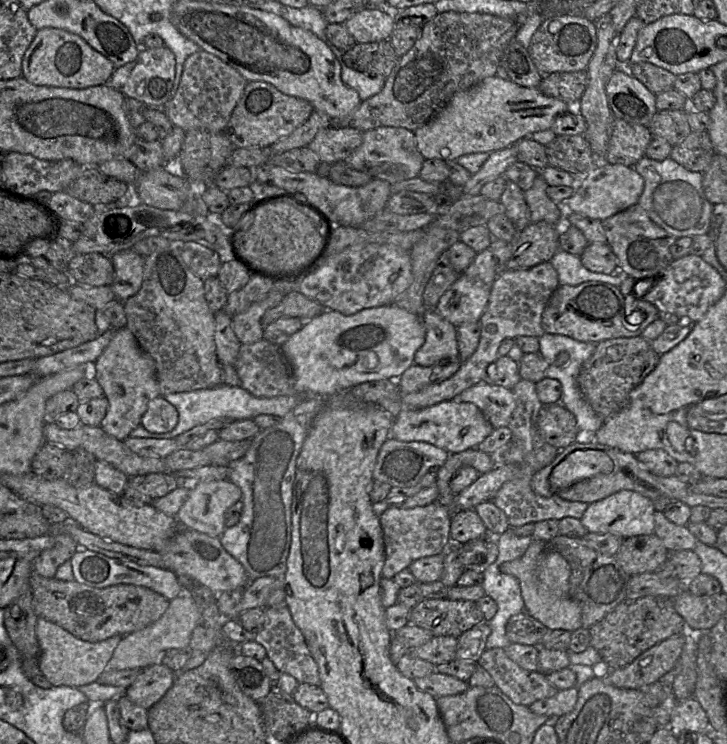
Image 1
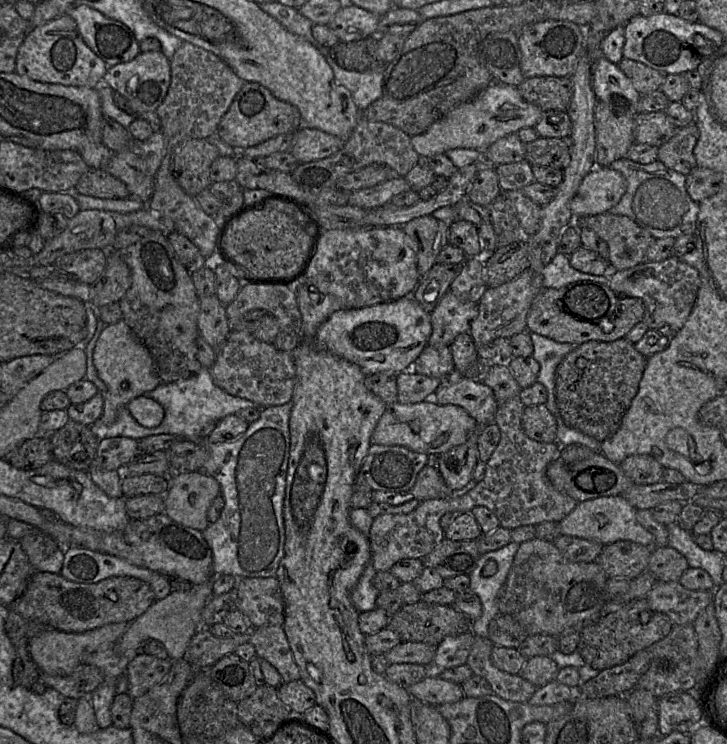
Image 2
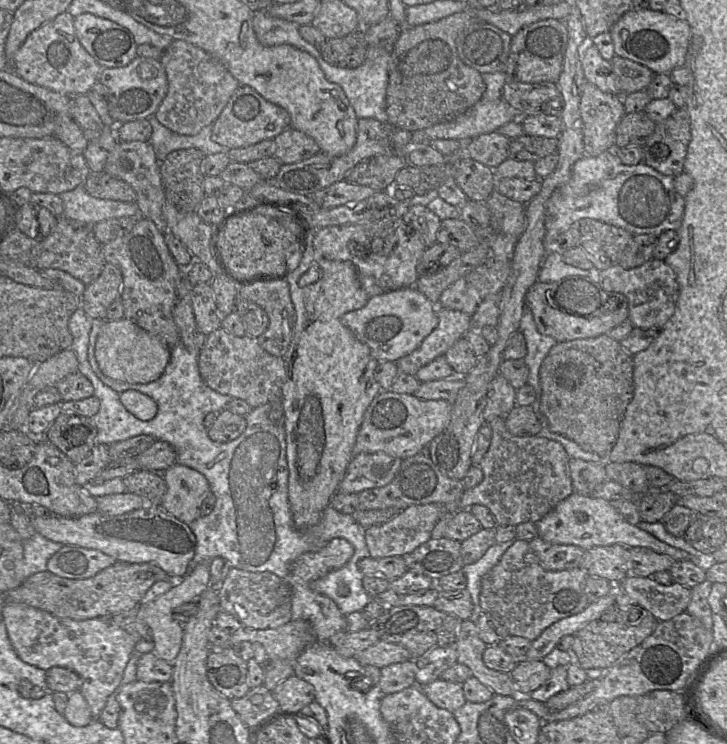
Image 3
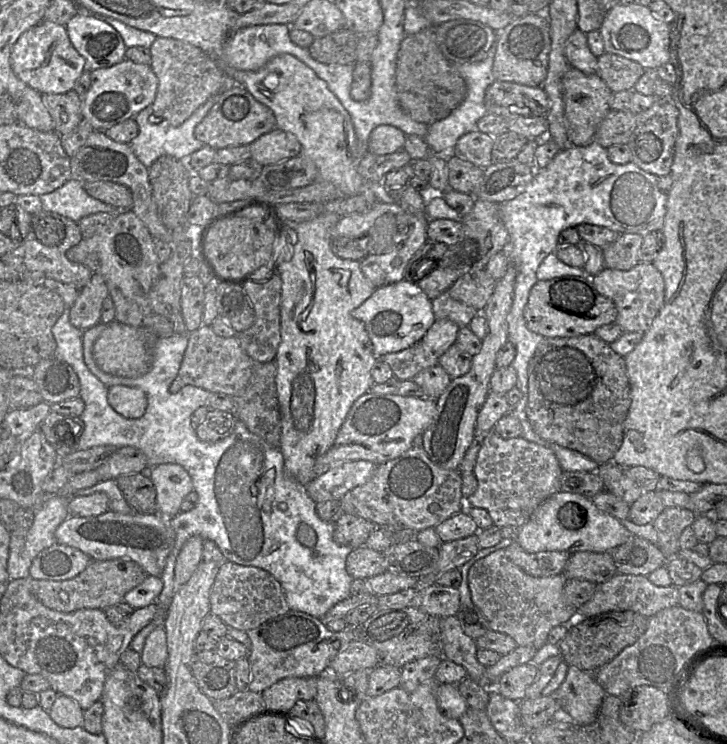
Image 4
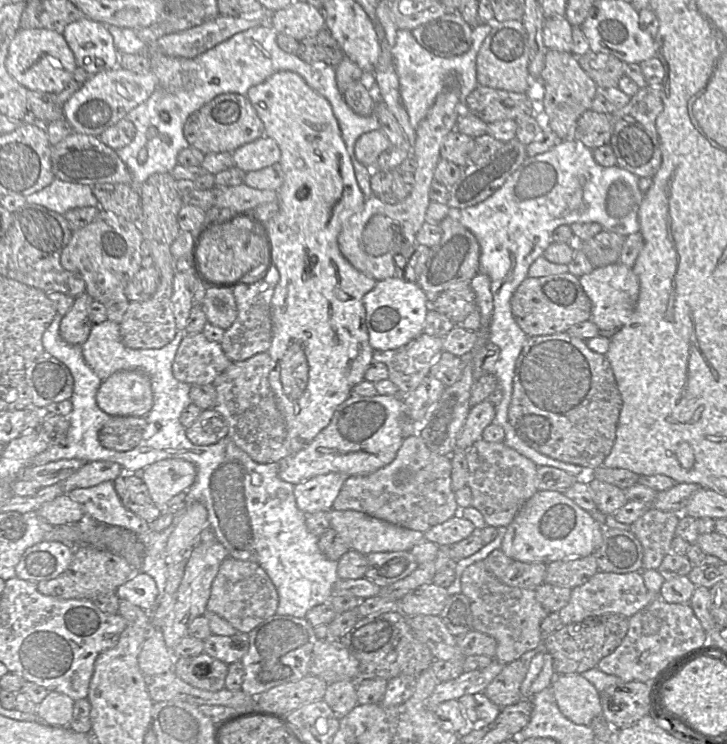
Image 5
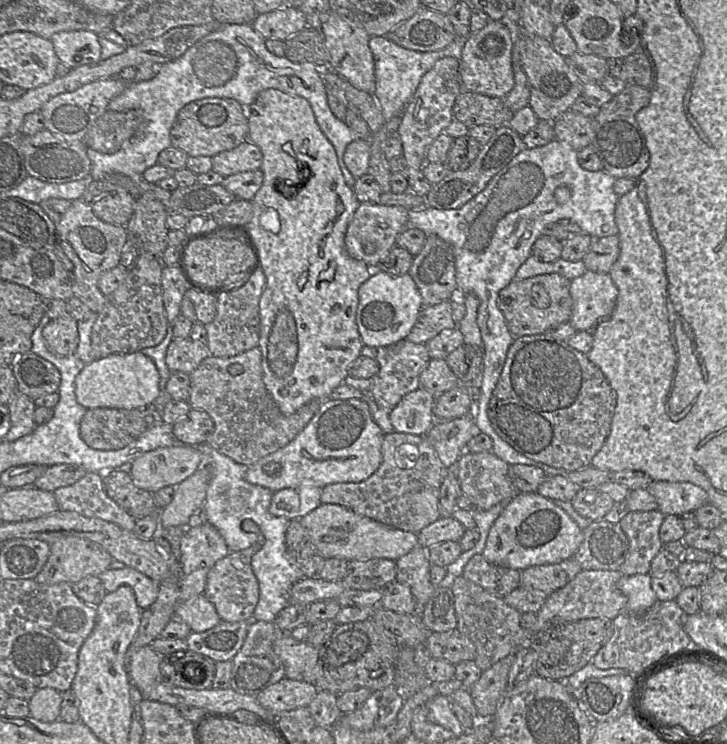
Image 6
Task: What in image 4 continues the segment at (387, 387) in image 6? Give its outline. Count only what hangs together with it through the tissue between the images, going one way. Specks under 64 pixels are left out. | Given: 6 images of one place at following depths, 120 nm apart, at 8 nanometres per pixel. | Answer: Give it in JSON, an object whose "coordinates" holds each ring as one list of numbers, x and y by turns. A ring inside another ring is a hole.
{"coordinates":[[436,319,425,335,411,347,378,359,387,363,395,378,412,380,420,371,438,364,439,358,456,343,460,327,447,319]]}

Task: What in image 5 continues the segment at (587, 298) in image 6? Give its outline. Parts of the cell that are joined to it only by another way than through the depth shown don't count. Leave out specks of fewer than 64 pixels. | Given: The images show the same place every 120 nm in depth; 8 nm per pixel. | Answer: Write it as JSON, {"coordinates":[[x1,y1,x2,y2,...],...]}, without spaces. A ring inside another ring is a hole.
{"coordinates":[[621,263,595,267,590,273,580,276,579,281,591,301,590,321,598,327,599,335,611,336,630,320,640,292,638,276,631,267]]}

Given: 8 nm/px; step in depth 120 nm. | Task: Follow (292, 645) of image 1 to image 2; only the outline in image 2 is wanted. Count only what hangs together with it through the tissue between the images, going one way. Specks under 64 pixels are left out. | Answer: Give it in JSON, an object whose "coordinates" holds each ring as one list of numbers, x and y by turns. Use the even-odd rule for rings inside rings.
{"coordinates":[[265,626,252,629,249,642,255,647,257,657,267,660,281,675,283,682,300,680,300,671,282,626]]}

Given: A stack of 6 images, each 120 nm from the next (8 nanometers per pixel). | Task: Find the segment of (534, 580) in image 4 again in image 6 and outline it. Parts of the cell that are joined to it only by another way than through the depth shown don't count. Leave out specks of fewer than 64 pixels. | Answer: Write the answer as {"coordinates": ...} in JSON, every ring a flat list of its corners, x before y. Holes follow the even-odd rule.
{"coordinates":[[462,575,455,579,451,590,455,599,457,629,474,643,474,661,482,671,491,668,530,641,532,631,527,631,521,626,521,613,507,605,503,597,486,591]]}

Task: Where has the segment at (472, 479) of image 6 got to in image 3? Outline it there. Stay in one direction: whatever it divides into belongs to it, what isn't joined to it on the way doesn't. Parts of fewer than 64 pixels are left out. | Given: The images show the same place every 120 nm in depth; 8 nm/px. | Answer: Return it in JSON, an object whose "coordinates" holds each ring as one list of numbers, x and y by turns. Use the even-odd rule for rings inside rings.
{"coordinates":[[504,417,492,419,487,426,492,431,492,441,478,465,483,472,483,481,474,488,464,490,458,510,483,505,491,512,498,526,517,526,525,522,538,522,559,502,574,493,568,464,570,457,558,442,539,436,514,436,507,430]]}

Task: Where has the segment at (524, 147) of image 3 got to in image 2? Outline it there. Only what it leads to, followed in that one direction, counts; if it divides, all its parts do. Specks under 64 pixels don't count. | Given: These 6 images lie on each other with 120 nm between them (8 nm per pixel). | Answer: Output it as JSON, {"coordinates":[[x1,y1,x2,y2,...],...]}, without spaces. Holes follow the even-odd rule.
{"coordinates":[[570,136,539,137,532,142,525,143,525,160,530,164,564,170,570,163,572,145]]}

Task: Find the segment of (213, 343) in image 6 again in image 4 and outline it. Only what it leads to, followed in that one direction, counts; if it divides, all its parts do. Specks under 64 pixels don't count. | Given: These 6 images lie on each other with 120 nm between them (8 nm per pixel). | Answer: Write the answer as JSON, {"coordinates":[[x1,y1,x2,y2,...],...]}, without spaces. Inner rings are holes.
{"coordinates":[[276,272,265,283,248,281,242,287,254,308,255,321,249,329,237,333,236,337,242,350,254,361,259,363,274,361,281,342,281,277]]}

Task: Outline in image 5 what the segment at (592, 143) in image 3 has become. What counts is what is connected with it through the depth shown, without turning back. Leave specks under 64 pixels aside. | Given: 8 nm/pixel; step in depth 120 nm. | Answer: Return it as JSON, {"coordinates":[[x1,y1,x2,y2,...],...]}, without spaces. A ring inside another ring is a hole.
{"coordinates":[[548,49,540,77,545,89,542,102,546,115,546,127,562,141,575,140,578,119,585,111,590,109,599,88,580,67,572,53]]}

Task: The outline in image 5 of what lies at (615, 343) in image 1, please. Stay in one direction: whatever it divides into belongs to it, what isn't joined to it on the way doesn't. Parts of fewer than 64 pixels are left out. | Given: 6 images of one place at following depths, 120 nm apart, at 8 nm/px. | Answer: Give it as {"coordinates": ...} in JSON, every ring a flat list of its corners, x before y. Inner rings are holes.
{"coordinates":[[567,332,528,337,516,360,508,408,508,421,527,446,550,458,593,471,603,465,612,450,621,407,621,393,604,354,592,351,585,340]]}

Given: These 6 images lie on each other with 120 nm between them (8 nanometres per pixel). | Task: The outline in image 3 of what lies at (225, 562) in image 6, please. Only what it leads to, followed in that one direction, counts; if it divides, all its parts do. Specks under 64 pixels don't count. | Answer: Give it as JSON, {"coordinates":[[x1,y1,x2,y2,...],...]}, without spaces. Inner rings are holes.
{"coordinates":[[231,567,217,591,221,611,234,616,245,628,273,629,291,620,291,588,287,581,271,572,249,572]]}

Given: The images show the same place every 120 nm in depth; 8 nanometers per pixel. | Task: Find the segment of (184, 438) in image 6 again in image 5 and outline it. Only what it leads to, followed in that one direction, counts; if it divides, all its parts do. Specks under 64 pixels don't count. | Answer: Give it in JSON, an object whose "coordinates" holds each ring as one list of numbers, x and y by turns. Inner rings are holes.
{"coordinates":[[209,409,203,410,194,423,186,428,186,436,193,444,211,445,226,437,228,431,226,418,214,409]]}

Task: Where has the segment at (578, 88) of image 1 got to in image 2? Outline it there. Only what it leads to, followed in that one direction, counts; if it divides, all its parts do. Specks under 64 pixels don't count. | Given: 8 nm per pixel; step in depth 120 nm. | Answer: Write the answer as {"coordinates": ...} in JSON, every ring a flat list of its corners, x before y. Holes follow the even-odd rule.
{"coordinates":[[537,76,525,79,517,89,522,98,544,113,566,111,573,94,570,77]]}

